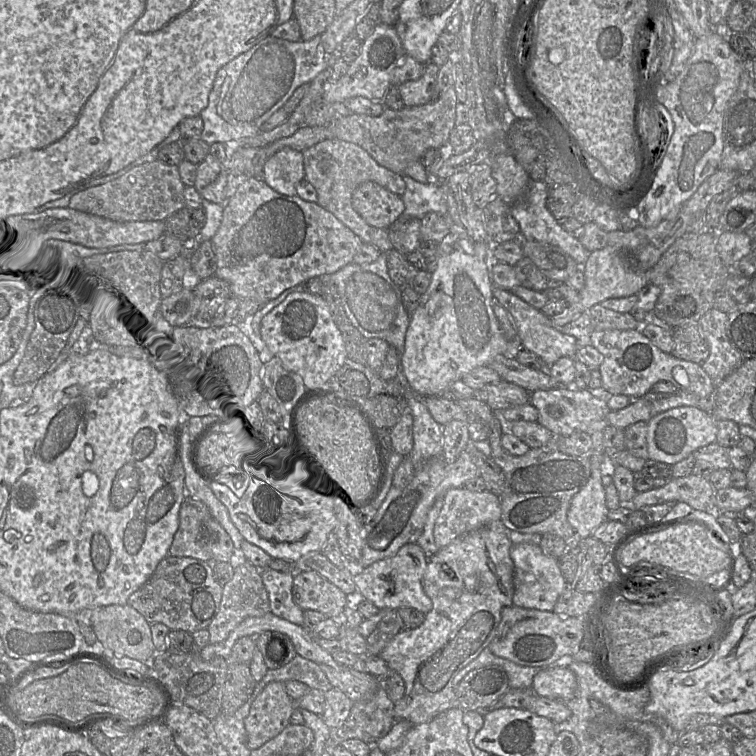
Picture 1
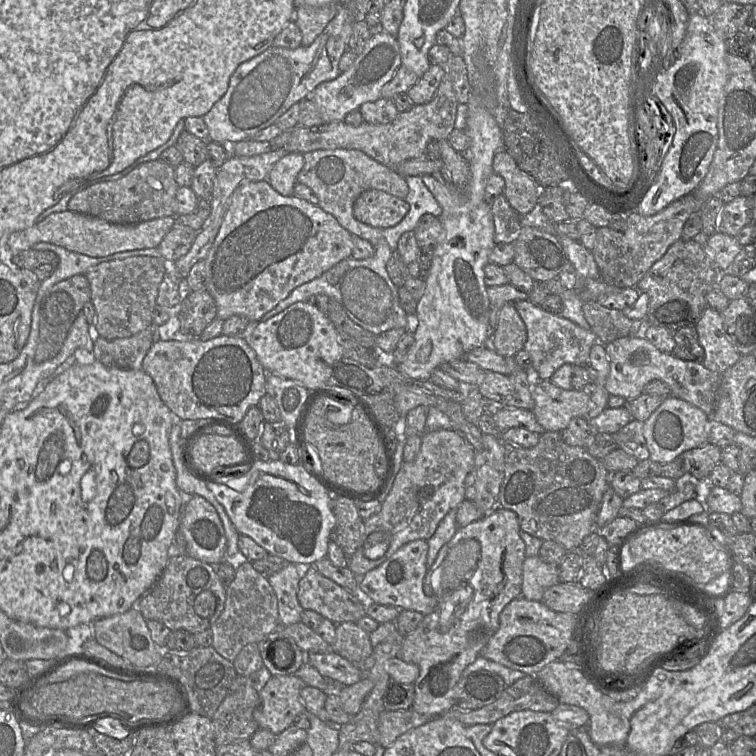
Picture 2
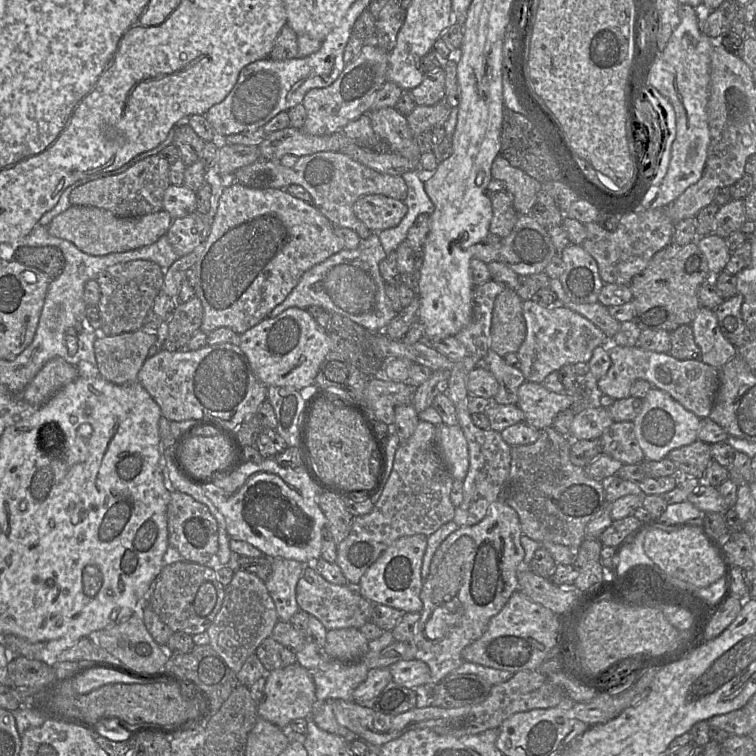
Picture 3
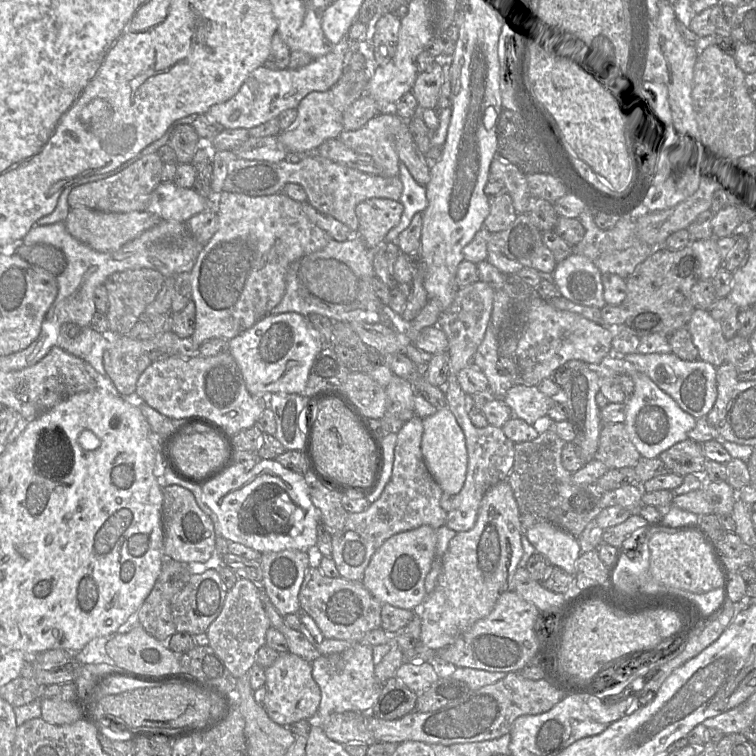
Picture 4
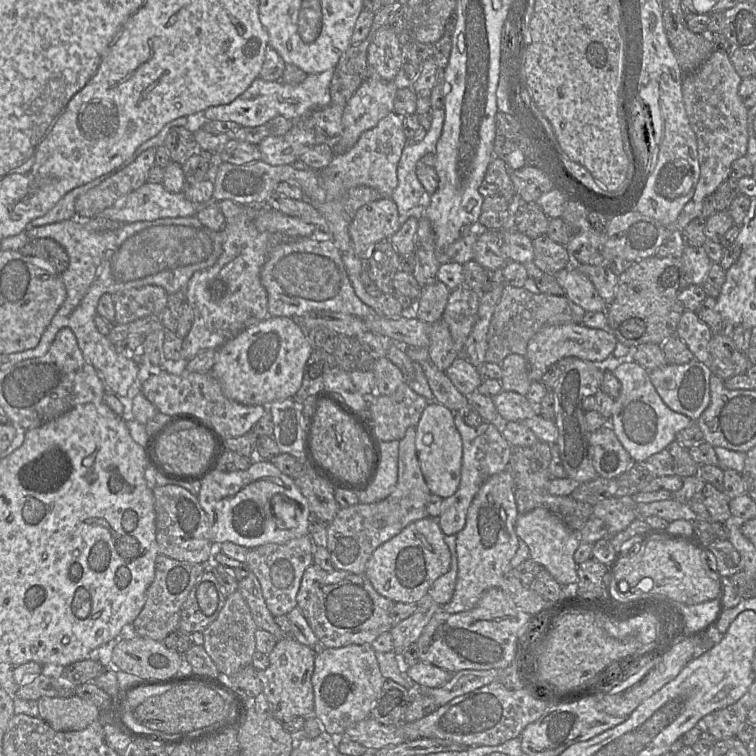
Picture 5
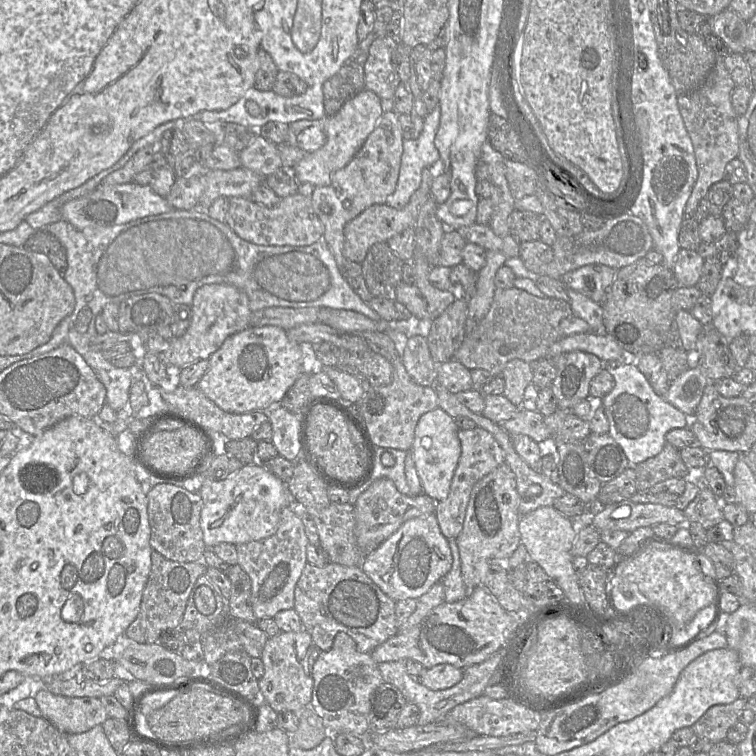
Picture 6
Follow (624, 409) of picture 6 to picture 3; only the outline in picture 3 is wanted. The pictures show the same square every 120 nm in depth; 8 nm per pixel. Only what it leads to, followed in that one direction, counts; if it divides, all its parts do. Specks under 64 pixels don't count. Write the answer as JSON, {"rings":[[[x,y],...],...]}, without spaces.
{"rings":[[[652,387],[642,399],[642,409],[634,419],[634,431],[645,460],[660,461],[673,449],[689,445],[698,439],[701,419],[687,410],[665,391]]]}

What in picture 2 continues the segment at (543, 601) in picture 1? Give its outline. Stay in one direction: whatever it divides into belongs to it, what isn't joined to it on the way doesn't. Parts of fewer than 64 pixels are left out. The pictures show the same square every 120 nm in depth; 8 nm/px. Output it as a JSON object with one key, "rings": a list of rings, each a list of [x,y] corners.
{"rings":[[[538,555],[526,557],[522,572],[522,597],[541,602],[544,591],[560,583],[558,567],[544,562]]]}

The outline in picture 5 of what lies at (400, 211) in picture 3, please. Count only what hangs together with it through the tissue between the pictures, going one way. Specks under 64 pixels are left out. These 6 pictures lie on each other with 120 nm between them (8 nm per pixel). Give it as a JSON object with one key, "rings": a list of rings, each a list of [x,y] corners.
{"rings":[[[381,198],[363,205],[349,224],[355,255],[365,262],[371,247],[390,238],[400,227],[398,208],[391,198]]]}

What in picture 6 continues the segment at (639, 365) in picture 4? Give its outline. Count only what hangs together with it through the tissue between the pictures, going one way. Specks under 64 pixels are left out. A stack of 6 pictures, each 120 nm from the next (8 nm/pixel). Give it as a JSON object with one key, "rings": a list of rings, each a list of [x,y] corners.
{"rings":[[[691,366],[670,382],[664,396],[671,405],[692,418],[710,381],[698,366]]]}

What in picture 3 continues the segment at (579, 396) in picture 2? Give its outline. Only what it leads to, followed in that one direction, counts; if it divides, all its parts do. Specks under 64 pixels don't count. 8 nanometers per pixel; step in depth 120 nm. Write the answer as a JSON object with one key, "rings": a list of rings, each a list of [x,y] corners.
{"rings":[[[524,382],[518,389],[516,403],[525,416],[525,422],[537,430],[551,427],[556,416],[572,406],[568,393],[555,393],[541,383]]]}

